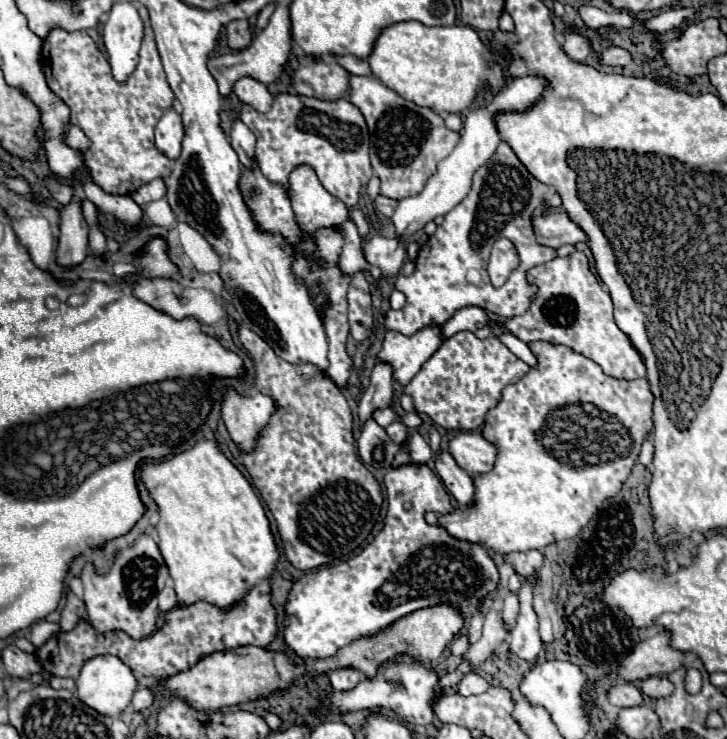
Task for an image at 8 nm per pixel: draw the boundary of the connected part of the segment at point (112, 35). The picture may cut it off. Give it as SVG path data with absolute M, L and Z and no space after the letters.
M131 1L115 3L107 23L103 25L103 43L107 49L111 73L125 83L139 63L139 47L143 41L143 21Z

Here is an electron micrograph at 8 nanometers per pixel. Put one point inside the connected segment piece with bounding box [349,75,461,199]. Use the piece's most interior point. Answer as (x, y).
(408, 142)

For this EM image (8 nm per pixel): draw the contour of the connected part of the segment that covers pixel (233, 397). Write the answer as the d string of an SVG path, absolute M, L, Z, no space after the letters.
M227 387L221 401L221 415L231 439L241 451L251 451L261 427L275 411L275 401L263 393L243 395Z

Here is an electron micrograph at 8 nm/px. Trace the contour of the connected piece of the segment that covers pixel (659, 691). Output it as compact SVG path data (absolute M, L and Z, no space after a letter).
M655 675L641 681L641 691L651 699L661 699L673 693L673 683L665 675Z

